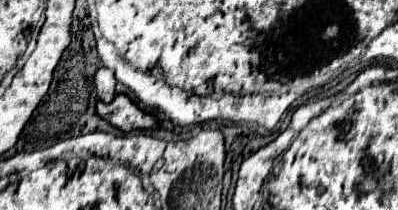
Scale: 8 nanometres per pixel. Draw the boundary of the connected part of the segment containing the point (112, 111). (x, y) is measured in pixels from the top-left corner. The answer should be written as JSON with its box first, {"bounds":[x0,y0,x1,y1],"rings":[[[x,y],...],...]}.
{"bounds":[96,94,158,132],"rings":[[[118,94],[110,104],[98,102],[96,104],[98,114],[108,120],[112,126],[130,132],[130,130],[148,130],[148,128],[158,128],[156,116],[150,116],[142,112],[128,96]]]}

